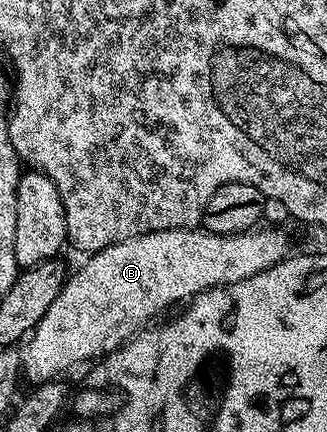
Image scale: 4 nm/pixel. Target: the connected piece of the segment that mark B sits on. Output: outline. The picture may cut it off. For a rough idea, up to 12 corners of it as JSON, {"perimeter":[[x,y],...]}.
{"perimeter":[[198,227],[89,254],[22,349],[35,386],[291,252]]}

